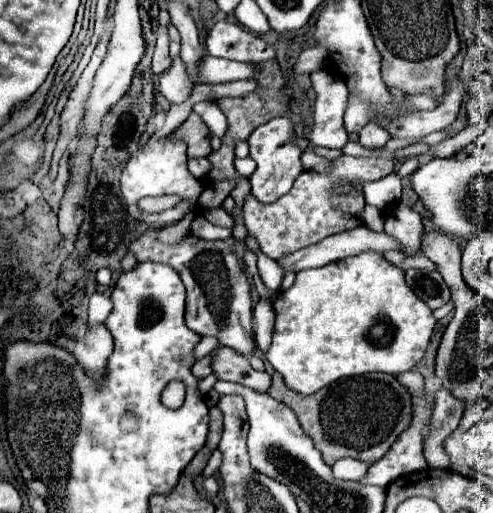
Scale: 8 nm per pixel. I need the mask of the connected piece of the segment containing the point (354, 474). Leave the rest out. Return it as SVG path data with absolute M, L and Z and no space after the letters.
M342 458L332 466L332 472L338 480L360 480L366 474L368 466L354 458Z

